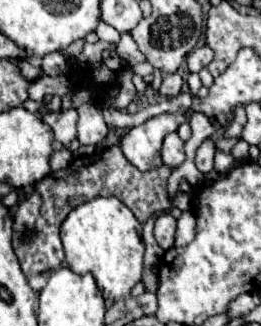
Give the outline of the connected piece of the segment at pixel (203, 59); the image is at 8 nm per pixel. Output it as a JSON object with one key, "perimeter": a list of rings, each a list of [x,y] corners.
{"perimeter":[[[207,45],[193,49],[187,57],[188,71],[190,73],[199,73],[203,67],[207,67],[211,63],[211,59],[213,59],[213,51]]]}

